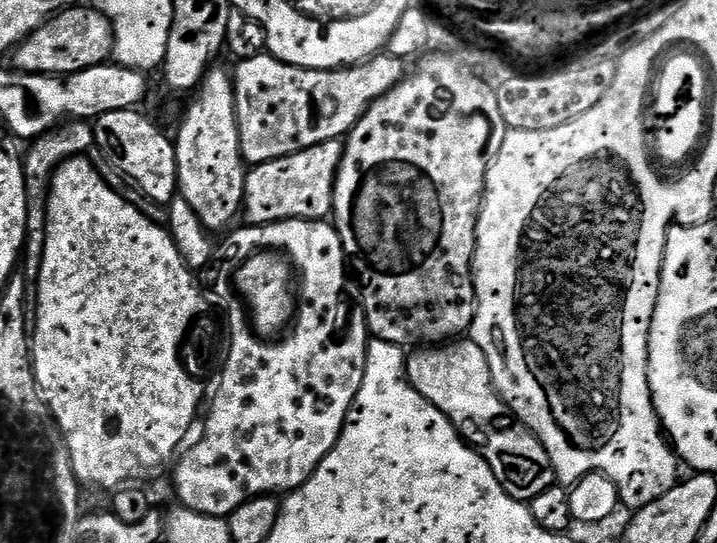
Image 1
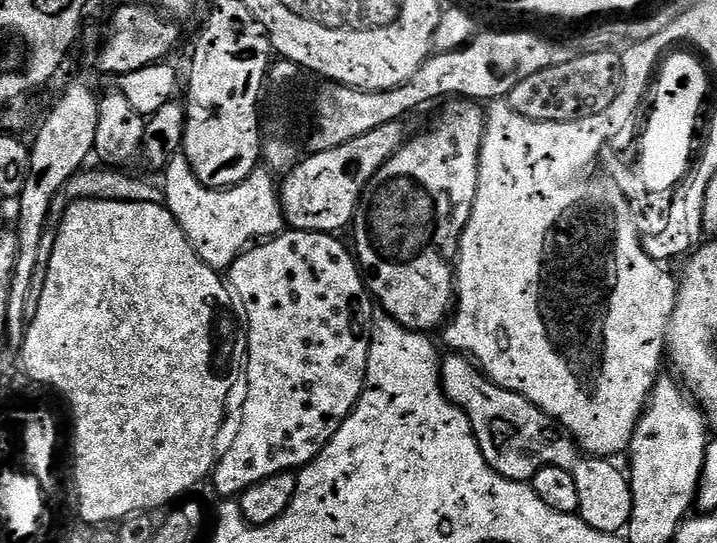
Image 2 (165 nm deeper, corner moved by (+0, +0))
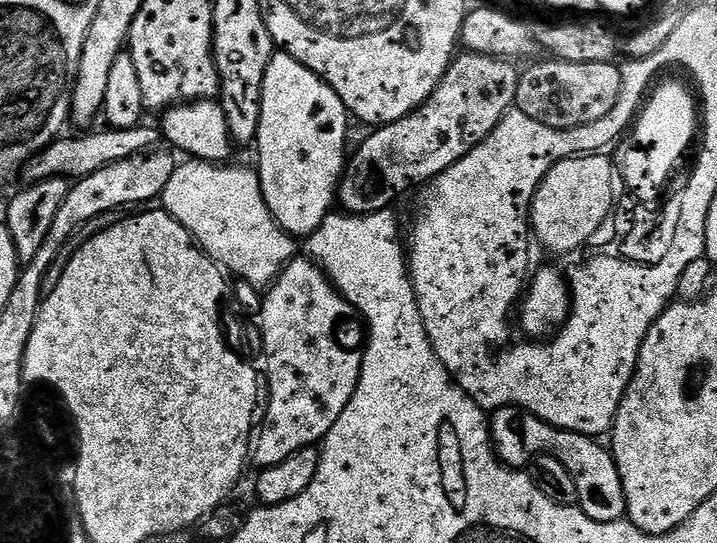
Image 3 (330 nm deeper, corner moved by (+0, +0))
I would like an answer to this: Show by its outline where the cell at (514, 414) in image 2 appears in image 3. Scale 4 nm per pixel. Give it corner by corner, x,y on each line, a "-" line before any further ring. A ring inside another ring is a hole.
512,404
497,408
491,413
490,427
492,443
497,456
509,468
524,470
537,456
553,456
566,466
576,478
578,486
578,507
592,520
614,522
625,519
628,507
622,490
622,478
618,474
616,460
607,447
600,445
599,439
567,432
565,428
555,428
550,422
538,418
530,410
516,408

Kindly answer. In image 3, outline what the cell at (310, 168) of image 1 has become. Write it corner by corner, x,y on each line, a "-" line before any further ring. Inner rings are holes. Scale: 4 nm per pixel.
461,51
453,59
446,70
442,82
430,94
430,98
420,108
415,108
406,118
398,122
381,124
360,144
356,153
351,153
344,169
344,176
340,180
338,193
339,207
348,214
363,214
366,212
382,212
393,207
392,203
403,192
411,190
415,184
421,186
442,175
450,166
454,166
470,150
480,145
489,134
502,122
502,118
511,112
518,94
520,72
515,68
513,61
508,58
487,56
484,53

